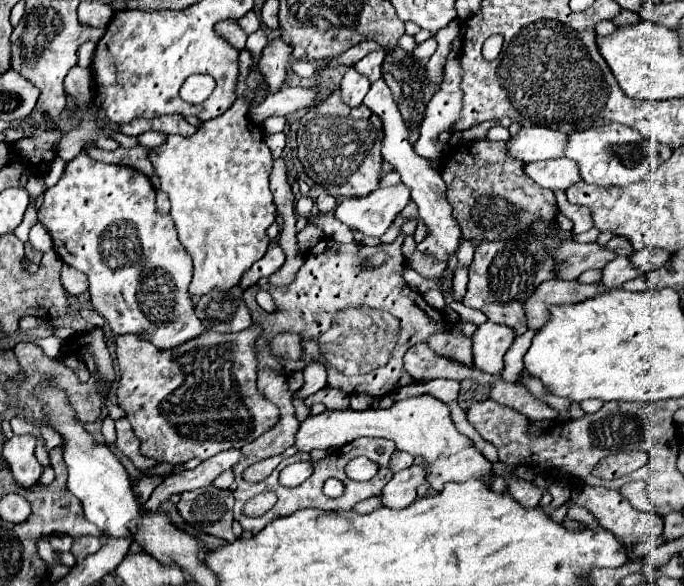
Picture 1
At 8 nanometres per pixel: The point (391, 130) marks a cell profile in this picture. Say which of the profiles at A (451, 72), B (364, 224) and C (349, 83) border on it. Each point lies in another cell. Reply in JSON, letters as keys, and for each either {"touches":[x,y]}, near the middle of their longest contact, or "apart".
{"A":{"touches":[420,154]},"B":{"touches":[407,188]},"C":{"touches":[366,94]}}

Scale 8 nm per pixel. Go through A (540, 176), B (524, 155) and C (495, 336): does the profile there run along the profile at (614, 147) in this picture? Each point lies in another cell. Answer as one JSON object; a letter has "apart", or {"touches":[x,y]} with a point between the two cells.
{"A":{"touches":[574,163]},"B":{"touches":[565,144]},"C":"apart"}

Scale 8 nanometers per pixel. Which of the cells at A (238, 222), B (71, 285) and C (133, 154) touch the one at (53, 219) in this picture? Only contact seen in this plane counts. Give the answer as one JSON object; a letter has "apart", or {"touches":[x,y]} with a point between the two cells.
{"A":{"touches":[185,252]},"B":{"touches":[81,272]},"C":{"touches":[116,163]}}

